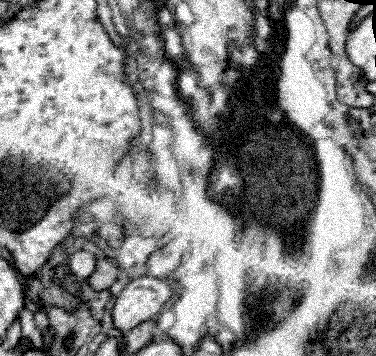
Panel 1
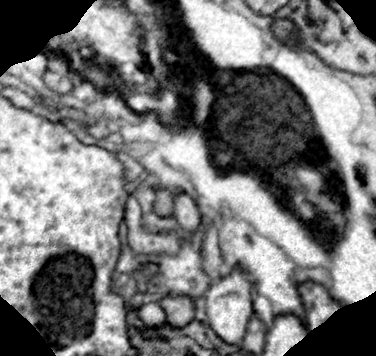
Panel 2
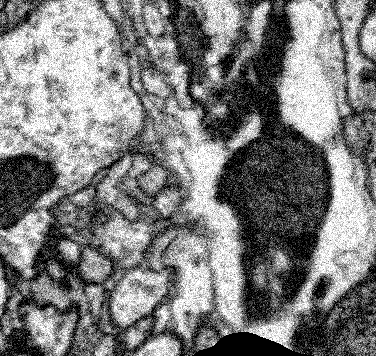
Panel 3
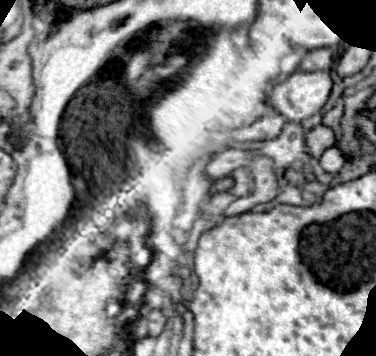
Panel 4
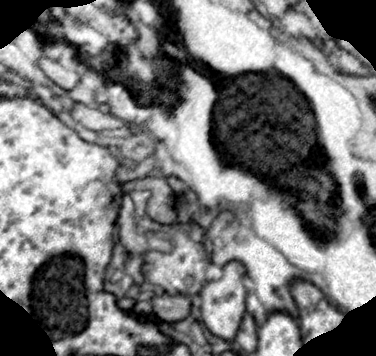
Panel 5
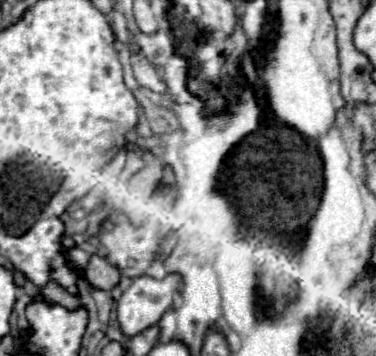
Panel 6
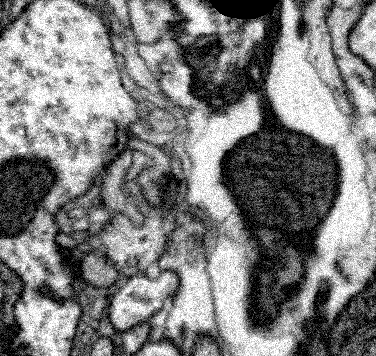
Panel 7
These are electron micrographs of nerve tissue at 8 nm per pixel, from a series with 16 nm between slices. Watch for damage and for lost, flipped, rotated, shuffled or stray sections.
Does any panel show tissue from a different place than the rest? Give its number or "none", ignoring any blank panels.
none

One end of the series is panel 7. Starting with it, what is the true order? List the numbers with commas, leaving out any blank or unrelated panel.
7, 5, 6, 3, 2, 4, 1

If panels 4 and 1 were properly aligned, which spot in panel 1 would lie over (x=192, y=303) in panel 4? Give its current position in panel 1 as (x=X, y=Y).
(x=119, y=56)

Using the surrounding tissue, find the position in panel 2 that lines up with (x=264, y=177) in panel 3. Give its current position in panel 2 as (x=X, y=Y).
(x=242, y=124)

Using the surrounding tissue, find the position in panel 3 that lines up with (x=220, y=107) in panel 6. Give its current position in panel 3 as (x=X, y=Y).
(x=224, y=114)

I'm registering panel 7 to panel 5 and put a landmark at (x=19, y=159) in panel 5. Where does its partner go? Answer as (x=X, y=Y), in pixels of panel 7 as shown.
(x=60, y=57)

